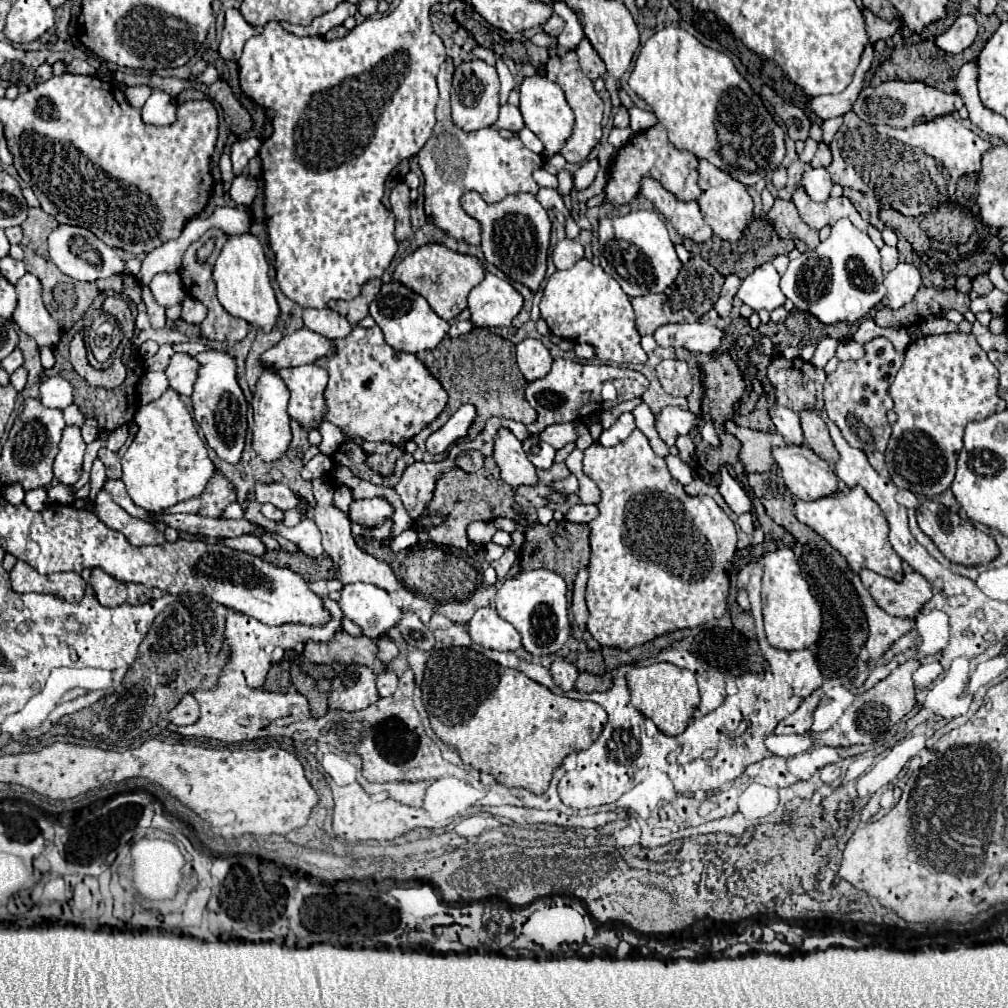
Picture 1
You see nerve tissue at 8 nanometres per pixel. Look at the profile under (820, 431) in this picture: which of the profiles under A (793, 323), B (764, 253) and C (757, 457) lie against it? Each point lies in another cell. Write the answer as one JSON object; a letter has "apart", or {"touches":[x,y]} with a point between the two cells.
{"A":"apart","B":"apart","C":"apart"}

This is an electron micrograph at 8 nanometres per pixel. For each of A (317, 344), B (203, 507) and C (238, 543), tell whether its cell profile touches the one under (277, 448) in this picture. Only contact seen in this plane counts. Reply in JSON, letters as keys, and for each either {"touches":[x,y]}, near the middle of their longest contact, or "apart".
{"A":{"touches":[270,368]},"B":"apart","C":"apart"}

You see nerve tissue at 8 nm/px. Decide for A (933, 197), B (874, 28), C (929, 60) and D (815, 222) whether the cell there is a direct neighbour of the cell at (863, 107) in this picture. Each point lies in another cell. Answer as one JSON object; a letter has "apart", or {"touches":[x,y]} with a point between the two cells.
{"A":{"touches":[894,126]},"B":"apart","C":{"touches":[913,81]},"D":"apart"}

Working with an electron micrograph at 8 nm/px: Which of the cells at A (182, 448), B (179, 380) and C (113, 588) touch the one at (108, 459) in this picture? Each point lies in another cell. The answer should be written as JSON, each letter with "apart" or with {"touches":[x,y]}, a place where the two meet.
{"A":{"touches":[127,447]},"B":"apart","C":"apart"}

